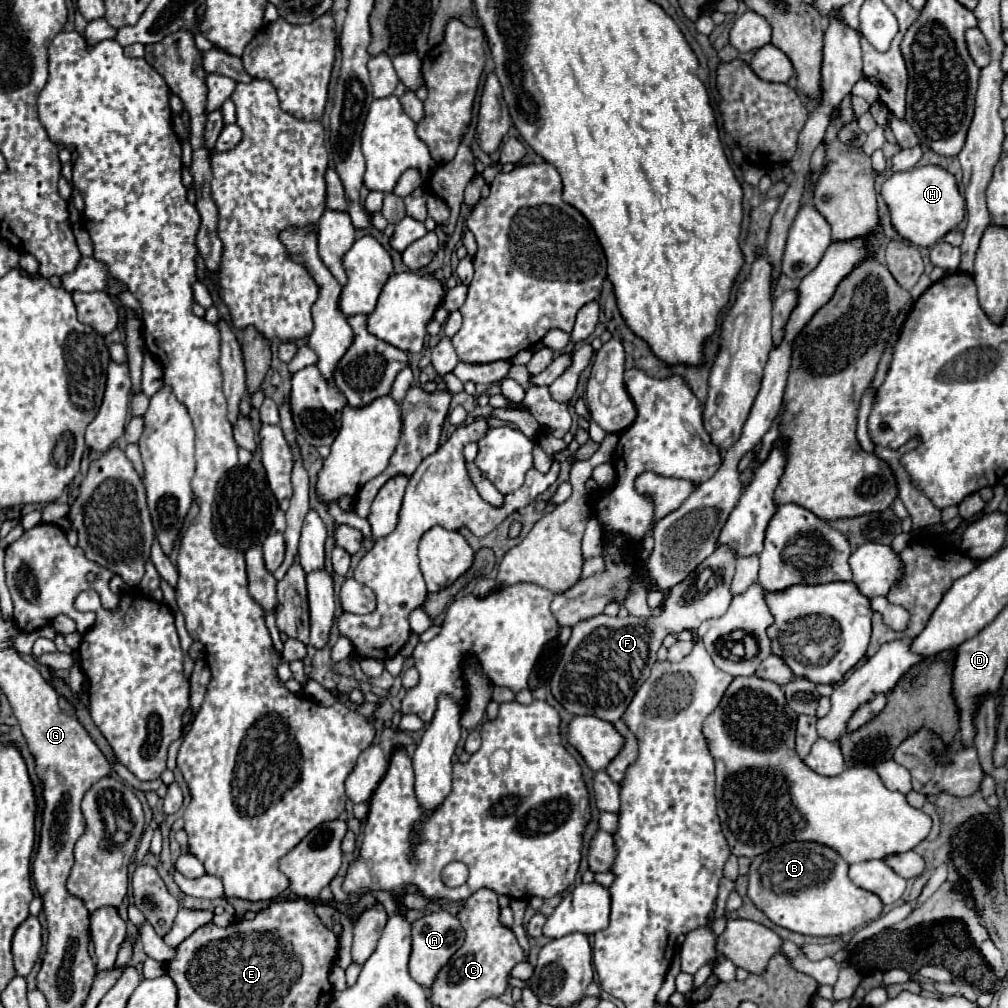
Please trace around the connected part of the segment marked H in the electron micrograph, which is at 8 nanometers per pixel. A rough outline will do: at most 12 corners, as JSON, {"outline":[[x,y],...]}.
{"outline":[[915,166],[881,186],[893,228],[933,246],[965,216],[953,174]]}

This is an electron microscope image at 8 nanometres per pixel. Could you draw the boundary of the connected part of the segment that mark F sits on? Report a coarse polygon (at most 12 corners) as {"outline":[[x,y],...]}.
{"outline":[[719,546],[659,614],[573,626],[551,676],[569,714],[617,722],[663,638],[729,608]]}

